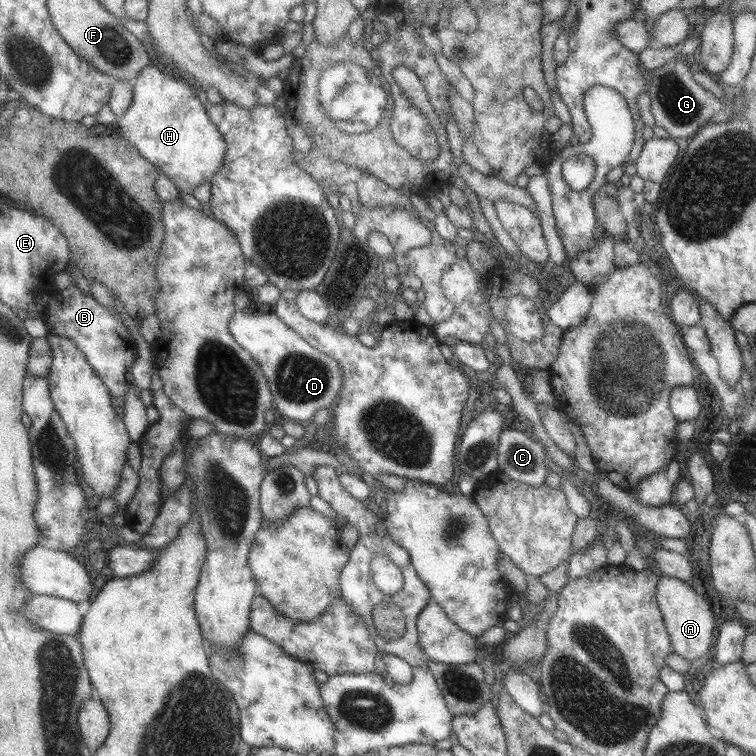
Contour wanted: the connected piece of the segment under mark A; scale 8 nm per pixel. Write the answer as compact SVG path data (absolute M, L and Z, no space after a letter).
M663 574L658 576L655 598L673 653L683 657L688 664L705 654L711 646L711 638L713 638L711 630L715 620L707 598L701 592L691 590L687 582Z

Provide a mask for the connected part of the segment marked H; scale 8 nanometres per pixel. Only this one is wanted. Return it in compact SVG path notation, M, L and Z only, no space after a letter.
M158 63L143 69L134 81L134 99L127 113L118 117L117 124L126 139L140 150L145 158L156 164L162 174L167 175L185 193L194 194L205 182L211 182L213 176L225 165L228 143L219 127L212 121L206 106L197 97L196 87L189 86L184 77L169 73Z

